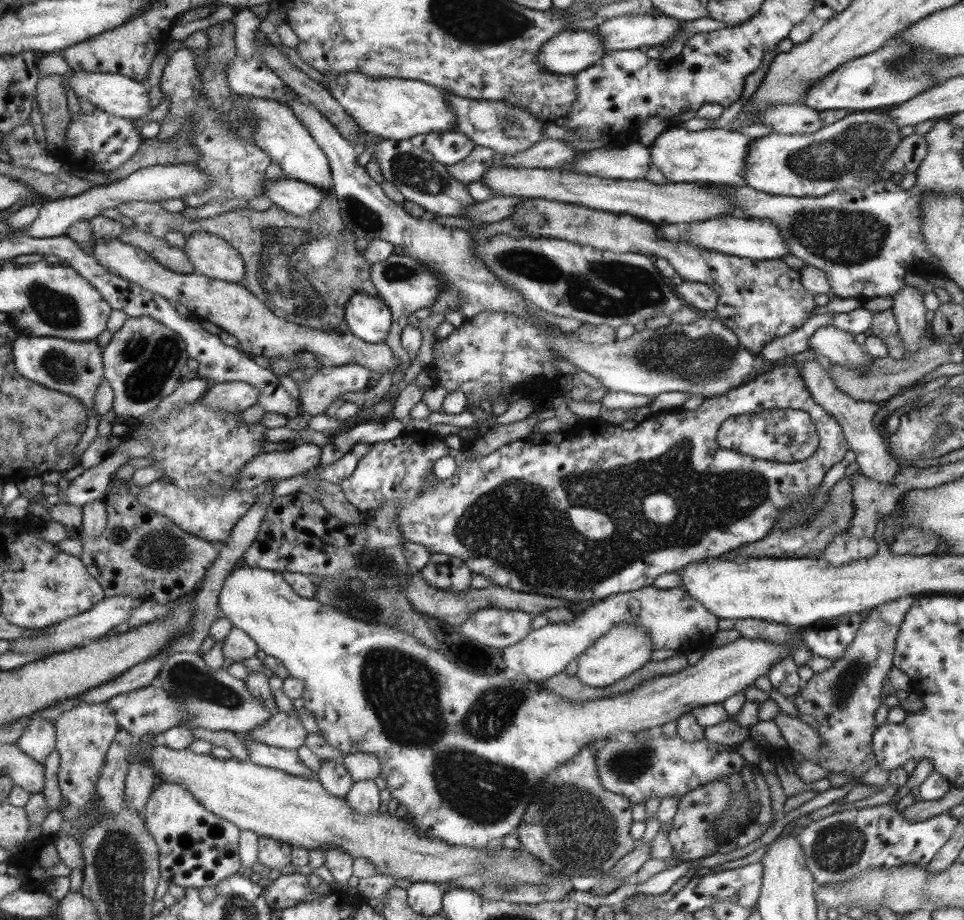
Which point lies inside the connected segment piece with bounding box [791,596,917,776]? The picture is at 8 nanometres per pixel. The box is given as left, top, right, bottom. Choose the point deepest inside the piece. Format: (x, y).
(839, 704)

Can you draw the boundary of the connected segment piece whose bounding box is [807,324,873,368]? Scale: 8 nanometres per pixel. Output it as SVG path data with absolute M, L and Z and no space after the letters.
M831 324L815 330L807 348L829 358L831 364L845 368L863 368L873 362L873 358L865 354L857 342L853 342L853 334L847 334L845 330L839 330Z

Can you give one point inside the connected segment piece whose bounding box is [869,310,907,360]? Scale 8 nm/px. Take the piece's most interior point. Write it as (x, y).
(883, 326)

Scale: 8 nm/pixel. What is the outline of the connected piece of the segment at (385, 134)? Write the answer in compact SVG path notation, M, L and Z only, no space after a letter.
M359 72L347 74L323 74L325 90L335 102L355 120L361 132L379 136L383 140L409 140L423 134L441 134L455 130L453 108L445 102L439 88L421 80L401 78L371 78Z

